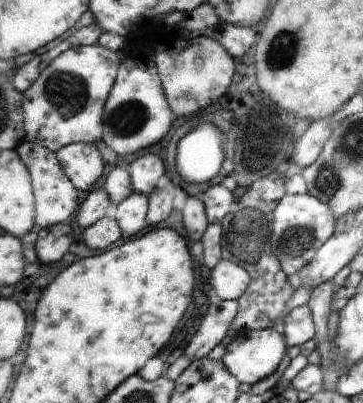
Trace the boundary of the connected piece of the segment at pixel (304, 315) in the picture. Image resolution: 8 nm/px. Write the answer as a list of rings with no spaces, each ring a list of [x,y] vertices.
[[[308,305],[294,307],[284,317],[284,337],[286,337],[288,347],[292,345],[300,347],[308,339],[314,339],[314,335],[316,335],[316,325],[314,325],[314,317]]]

